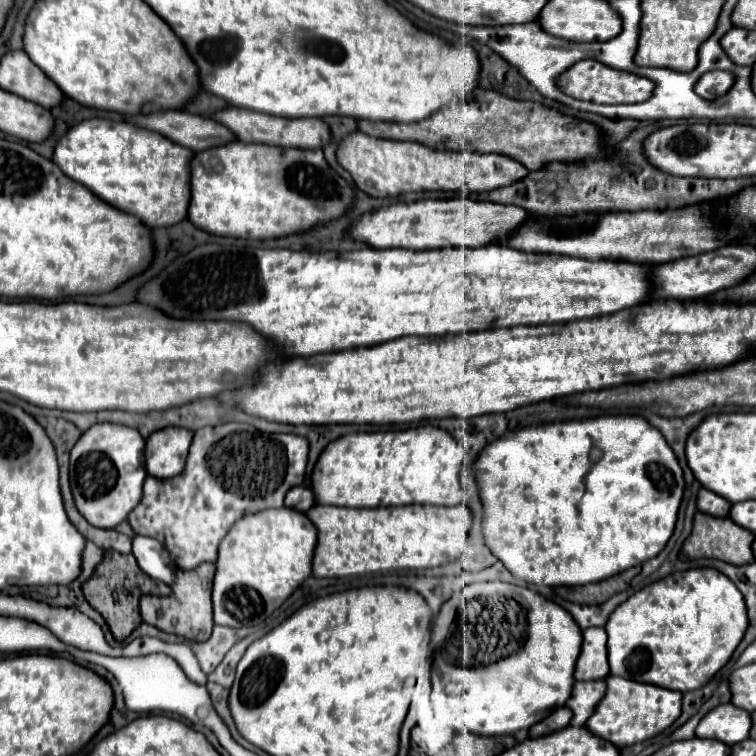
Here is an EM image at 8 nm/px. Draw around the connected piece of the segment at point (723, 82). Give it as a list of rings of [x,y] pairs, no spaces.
[[[712,70],[712,72],[706,72],[704,76],[700,76],[694,92],[708,100],[708,98],[716,98],[716,96],[726,94],[732,84],[734,84],[734,76],[730,72]]]

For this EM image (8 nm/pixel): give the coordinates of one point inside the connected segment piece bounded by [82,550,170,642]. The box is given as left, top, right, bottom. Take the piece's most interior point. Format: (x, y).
(115, 589)

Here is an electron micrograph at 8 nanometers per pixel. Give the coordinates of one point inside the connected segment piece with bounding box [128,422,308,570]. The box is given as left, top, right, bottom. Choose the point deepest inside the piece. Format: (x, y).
(232, 470)

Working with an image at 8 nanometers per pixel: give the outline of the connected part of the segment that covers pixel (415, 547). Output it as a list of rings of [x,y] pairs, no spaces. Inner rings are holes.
[[[312,506],[306,516],[318,528],[318,546],[312,560],[316,578],[344,578],[390,570],[424,570],[458,560],[470,538],[472,510],[468,506],[390,506],[340,508]]]

